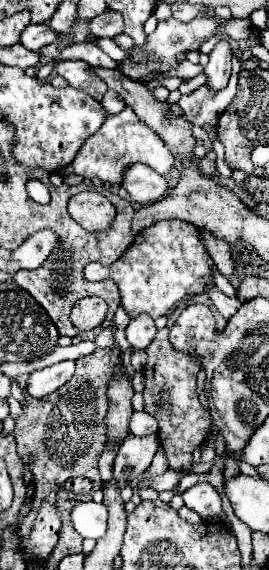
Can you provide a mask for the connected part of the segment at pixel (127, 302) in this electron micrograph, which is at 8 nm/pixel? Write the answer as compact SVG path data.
M168 219L142 229L112 267L92 263L84 269L84 277L88 281L100 281L106 277L114 279L122 295L122 305L130 317L148 313L152 319L158 319L168 315L180 299L194 293L206 293L206 287L214 283L214 269L216 265L200 239L200 231L188 221Z

